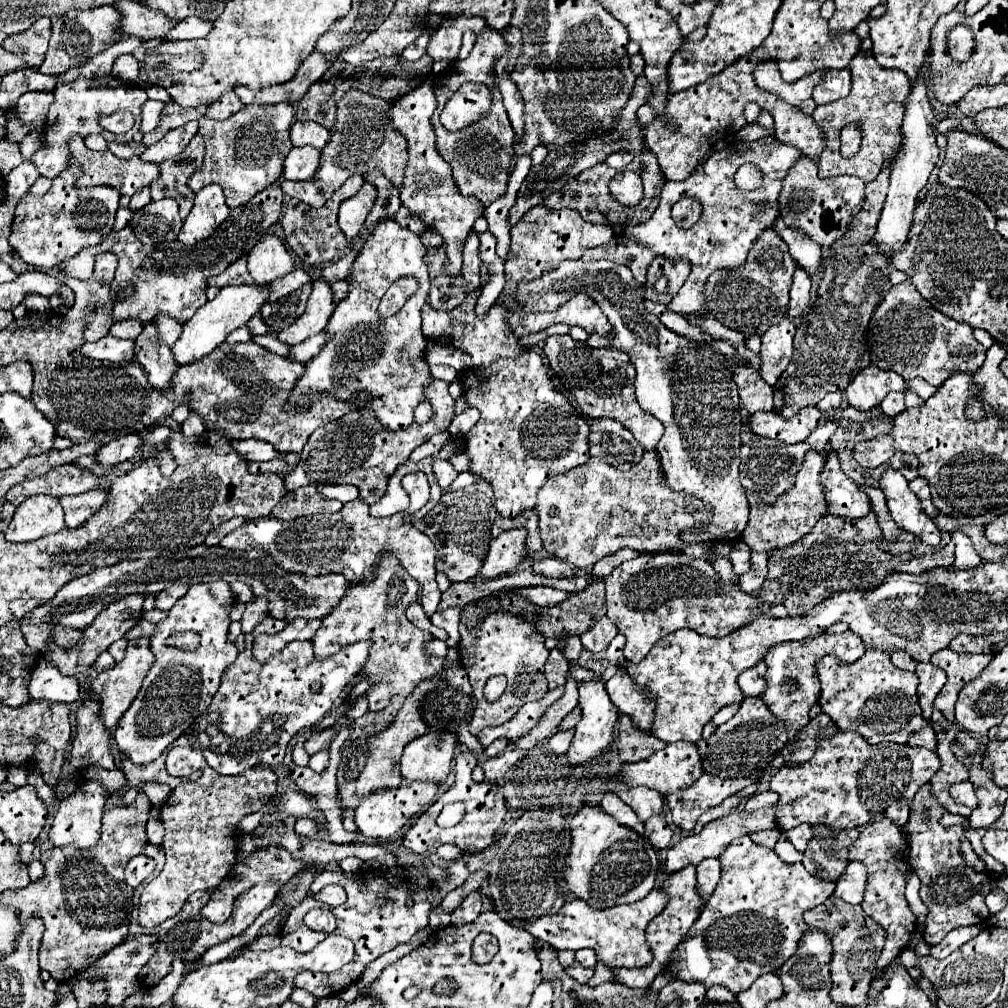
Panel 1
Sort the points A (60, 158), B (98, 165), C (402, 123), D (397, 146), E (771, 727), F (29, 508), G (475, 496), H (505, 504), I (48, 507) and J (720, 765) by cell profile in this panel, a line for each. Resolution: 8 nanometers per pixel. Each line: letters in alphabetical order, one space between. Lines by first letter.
A
B
C
D
E J
F I
G
H

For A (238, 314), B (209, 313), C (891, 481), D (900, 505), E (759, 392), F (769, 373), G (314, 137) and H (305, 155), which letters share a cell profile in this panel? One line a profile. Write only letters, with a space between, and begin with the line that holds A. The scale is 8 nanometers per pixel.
A B
C D
E
F
G
H

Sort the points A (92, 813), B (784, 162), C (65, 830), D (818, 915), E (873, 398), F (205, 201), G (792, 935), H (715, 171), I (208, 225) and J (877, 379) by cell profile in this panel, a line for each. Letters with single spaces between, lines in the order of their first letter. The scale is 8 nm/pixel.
A C
B H
D
E J
F I
G

